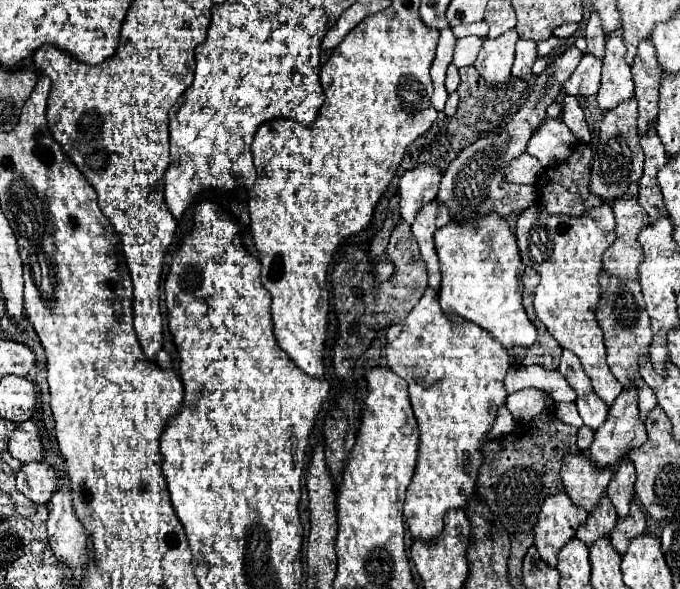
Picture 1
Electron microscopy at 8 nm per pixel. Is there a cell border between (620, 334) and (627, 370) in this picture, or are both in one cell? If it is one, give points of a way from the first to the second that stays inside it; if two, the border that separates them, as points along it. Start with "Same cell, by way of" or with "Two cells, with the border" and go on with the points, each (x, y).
Same cell, by way of (635, 350)

